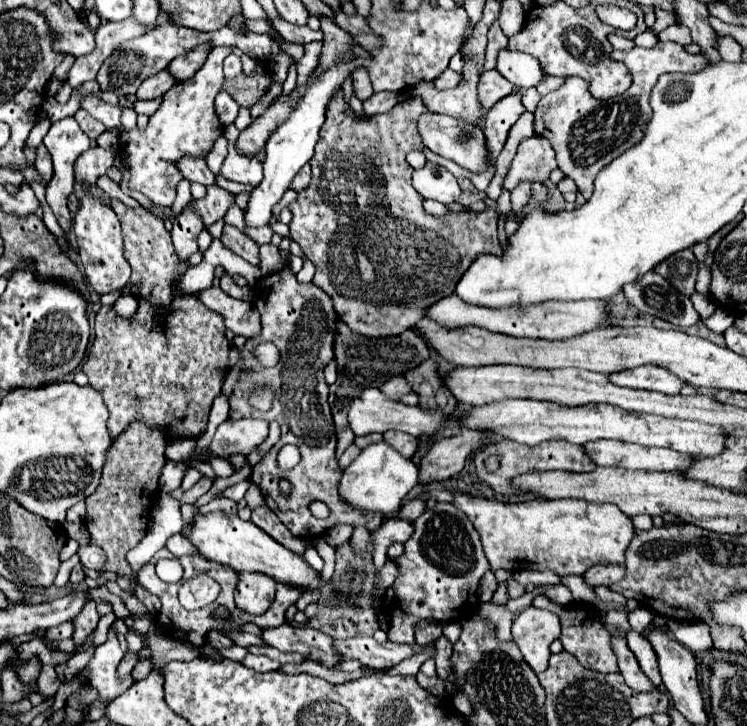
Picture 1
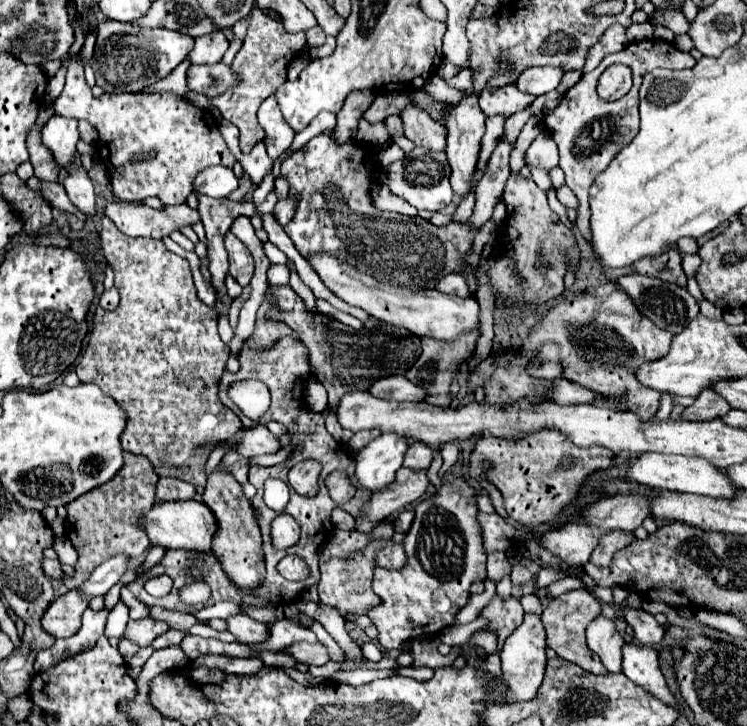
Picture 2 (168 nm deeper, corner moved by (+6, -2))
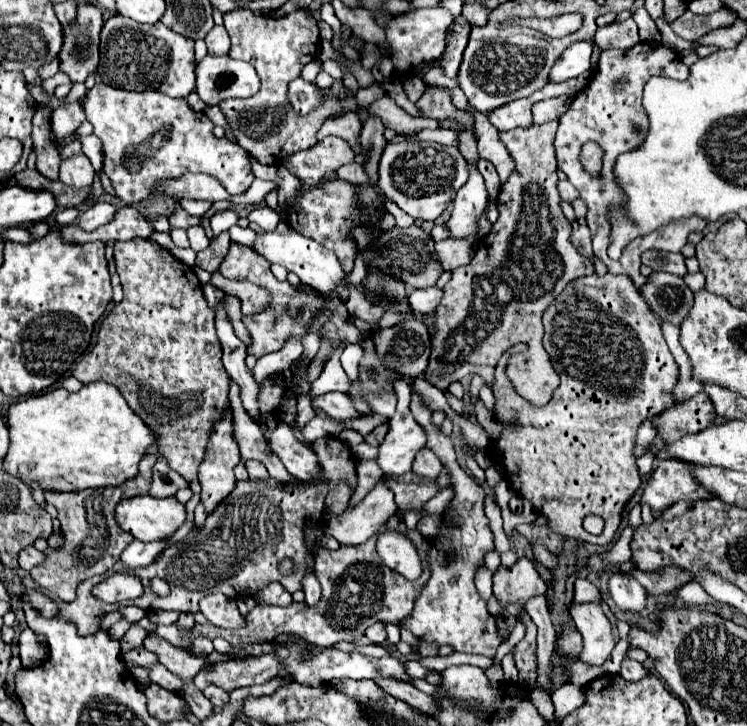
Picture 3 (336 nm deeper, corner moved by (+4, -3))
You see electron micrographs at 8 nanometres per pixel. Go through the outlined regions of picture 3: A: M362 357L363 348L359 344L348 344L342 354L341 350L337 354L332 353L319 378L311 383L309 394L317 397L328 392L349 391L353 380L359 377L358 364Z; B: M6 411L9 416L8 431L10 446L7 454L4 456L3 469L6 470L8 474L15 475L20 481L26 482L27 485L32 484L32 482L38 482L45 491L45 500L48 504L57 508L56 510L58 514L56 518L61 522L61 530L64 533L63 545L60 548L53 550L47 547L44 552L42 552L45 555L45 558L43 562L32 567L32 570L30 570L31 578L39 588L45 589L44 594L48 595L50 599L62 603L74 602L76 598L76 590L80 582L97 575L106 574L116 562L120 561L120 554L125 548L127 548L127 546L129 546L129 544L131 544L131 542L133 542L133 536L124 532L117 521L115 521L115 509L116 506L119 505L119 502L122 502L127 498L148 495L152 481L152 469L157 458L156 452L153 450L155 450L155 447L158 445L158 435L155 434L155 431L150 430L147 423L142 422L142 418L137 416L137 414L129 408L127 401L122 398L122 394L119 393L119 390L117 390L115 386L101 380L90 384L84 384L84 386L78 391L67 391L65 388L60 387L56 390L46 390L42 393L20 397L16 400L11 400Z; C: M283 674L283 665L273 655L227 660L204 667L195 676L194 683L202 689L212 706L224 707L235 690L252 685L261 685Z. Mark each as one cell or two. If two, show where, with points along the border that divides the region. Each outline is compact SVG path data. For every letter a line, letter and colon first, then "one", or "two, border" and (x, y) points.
A: two, border (341, 354), (338, 360), (342, 370), (352, 381)
B: two, border (153, 451), (140, 460), (138, 473), (121, 484), (66, 492), (45, 491)
C: two, border (202, 689), (212, 683), (229, 695)

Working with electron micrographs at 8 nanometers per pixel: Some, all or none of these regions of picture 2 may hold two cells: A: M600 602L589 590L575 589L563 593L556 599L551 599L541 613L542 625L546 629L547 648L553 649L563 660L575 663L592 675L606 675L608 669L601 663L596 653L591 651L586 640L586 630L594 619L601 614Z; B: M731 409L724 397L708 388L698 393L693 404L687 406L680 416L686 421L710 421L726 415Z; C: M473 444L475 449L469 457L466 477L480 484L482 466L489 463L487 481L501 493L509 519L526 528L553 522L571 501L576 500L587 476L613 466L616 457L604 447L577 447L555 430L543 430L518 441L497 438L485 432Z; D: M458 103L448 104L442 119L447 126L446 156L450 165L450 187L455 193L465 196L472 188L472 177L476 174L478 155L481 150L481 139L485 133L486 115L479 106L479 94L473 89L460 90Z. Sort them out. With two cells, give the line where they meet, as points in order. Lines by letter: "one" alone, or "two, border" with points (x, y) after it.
A: one
B: one
C: one
D: one

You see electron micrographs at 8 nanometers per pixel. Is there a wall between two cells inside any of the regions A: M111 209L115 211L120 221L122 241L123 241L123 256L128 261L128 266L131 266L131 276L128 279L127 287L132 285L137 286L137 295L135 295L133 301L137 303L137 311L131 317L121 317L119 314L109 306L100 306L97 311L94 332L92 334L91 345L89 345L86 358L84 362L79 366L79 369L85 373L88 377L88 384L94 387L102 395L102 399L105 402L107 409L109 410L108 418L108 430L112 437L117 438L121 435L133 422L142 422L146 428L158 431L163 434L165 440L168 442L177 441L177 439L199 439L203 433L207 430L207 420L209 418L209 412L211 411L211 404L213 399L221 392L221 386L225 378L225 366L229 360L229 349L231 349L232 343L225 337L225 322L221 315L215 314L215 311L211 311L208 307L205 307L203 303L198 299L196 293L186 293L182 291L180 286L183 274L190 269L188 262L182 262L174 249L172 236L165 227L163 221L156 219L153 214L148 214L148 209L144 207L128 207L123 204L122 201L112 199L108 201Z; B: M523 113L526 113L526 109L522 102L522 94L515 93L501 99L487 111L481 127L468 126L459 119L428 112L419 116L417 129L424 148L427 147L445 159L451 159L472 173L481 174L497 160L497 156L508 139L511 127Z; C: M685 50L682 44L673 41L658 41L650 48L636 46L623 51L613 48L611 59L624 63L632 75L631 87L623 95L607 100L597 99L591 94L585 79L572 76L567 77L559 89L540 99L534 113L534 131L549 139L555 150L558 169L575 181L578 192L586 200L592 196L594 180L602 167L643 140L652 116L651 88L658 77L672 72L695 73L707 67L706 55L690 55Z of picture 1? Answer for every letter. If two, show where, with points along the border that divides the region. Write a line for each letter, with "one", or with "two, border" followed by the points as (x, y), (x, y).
A: one
B: two, border (481, 127), (487, 158), (492, 163)
C: one

